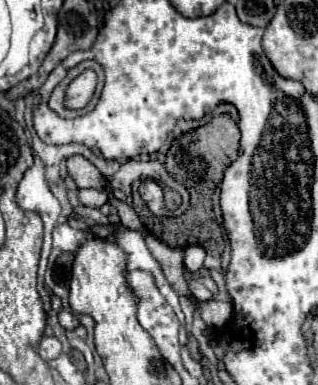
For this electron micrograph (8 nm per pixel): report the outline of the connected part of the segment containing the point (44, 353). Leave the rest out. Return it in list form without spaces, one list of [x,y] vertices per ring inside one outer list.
[[[44,337],[40,341],[40,347],[38,347],[38,355],[44,359],[44,361],[52,361],[56,359],[58,355],[62,353],[62,345],[56,337]]]

